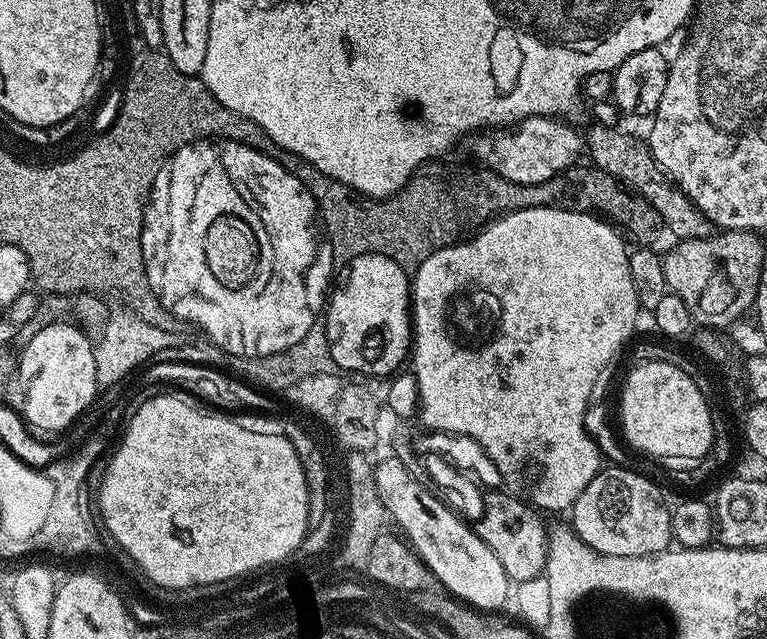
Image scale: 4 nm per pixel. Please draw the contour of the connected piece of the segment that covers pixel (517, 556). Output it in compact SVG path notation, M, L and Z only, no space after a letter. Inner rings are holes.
M492 490L484 497L484 513L475 521L474 531L486 546L502 562L502 570L509 581L520 584L544 572L544 564L548 561L548 542L546 530L543 529L536 516L537 513L523 499L504 490Z

